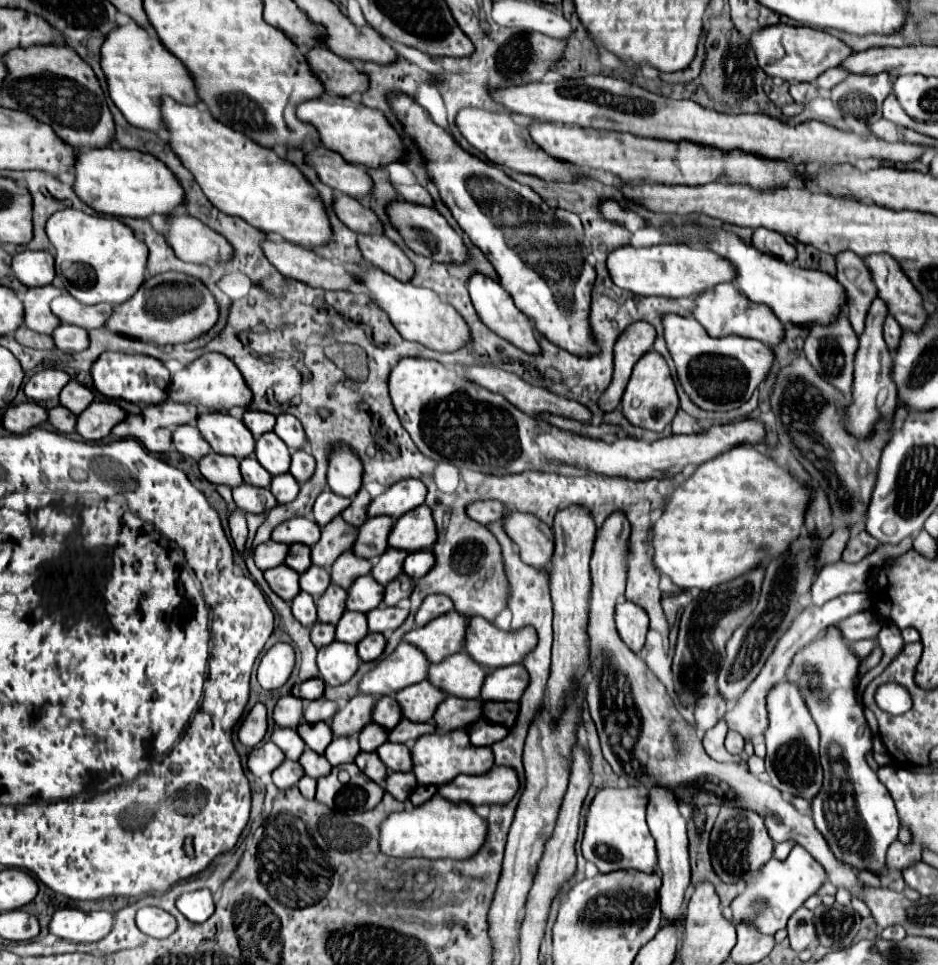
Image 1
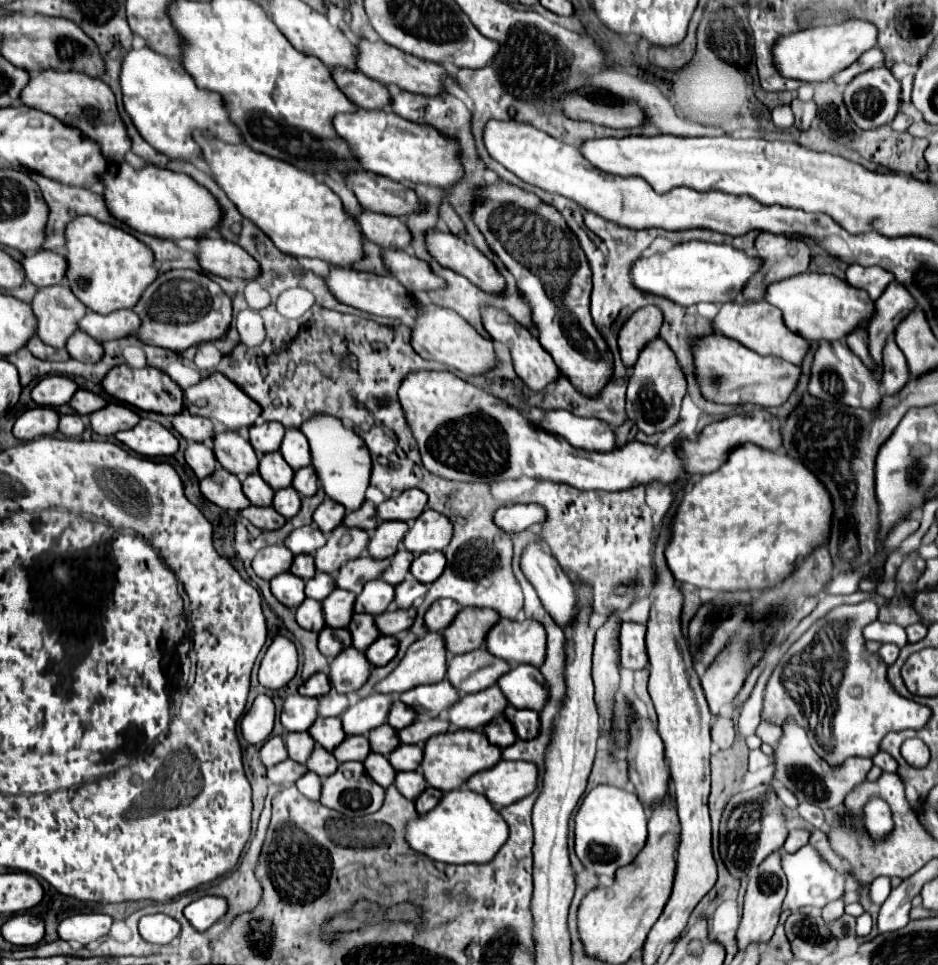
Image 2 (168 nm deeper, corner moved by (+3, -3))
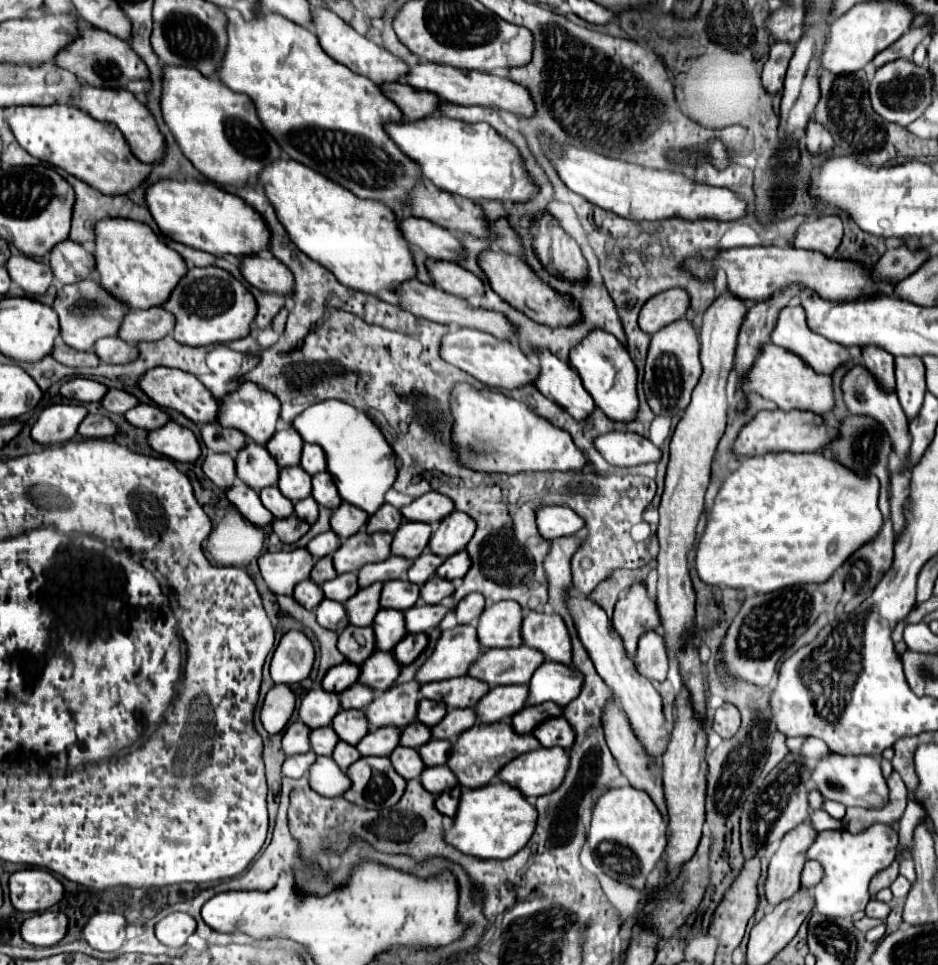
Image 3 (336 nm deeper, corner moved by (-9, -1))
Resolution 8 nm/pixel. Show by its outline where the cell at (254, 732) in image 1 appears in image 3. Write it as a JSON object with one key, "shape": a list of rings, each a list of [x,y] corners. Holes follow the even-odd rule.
{"shape":[[[279,684],[273,686],[263,702],[261,708],[261,724],[269,734],[277,734],[285,728],[291,714],[295,710],[295,694],[289,690],[289,686]]]}

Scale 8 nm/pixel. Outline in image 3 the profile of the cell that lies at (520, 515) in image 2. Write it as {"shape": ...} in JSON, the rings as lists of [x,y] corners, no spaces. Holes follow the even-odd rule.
{"shape":[[[541,506],[535,510],[535,524],[543,538],[553,540],[561,536],[571,536],[583,528],[583,520],[565,506]]]}

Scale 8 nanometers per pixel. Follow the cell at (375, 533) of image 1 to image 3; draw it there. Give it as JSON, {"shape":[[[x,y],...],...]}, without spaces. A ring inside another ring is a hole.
{"shape":[[[401,522],[397,532],[393,534],[391,554],[403,558],[417,558],[429,542],[433,528],[425,522]]]}

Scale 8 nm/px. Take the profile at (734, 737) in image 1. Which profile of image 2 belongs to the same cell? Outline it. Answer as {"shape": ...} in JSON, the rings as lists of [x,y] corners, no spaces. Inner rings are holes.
{"shape":[[[719,716],[717,722],[713,722],[713,726],[711,726],[711,738],[719,750],[727,750],[735,738],[733,720],[727,716]]]}

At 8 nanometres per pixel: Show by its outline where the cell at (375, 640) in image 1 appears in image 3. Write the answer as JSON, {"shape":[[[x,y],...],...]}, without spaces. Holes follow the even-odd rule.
{"shape":[[[407,634],[395,648],[393,654],[399,664],[411,664],[427,646],[427,634]]]}

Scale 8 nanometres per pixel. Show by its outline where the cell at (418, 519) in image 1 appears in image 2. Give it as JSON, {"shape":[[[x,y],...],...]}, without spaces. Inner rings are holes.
{"shape":[[[425,510],[417,520],[413,520],[409,532],[403,538],[403,546],[415,556],[435,550],[445,550],[453,536],[453,524],[445,514],[435,510]]]}

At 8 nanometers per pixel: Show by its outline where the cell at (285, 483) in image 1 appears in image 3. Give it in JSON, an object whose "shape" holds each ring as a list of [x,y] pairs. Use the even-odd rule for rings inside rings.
{"shape":[[[307,496],[307,498],[299,500],[299,502],[295,502],[295,514],[301,520],[313,524],[317,520],[317,514],[319,514],[319,504],[311,496]]]}

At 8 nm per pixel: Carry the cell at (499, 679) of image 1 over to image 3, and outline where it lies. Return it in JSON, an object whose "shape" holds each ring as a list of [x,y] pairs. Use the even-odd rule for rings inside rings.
{"shape":[[[545,660],[529,682],[529,704],[537,706],[543,702],[555,702],[565,708],[581,692],[581,674],[569,666]]]}

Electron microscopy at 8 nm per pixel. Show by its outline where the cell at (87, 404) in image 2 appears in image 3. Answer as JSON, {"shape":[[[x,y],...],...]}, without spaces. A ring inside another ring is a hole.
{"shape":[[[109,390],[103,400],[101,400],[101,406],[107,410],[107,412],[115,412],[115,414],[123,414],[125,410],[131,410],[133,406],[137,406],[137,398],[123,392],[123,390]]]}

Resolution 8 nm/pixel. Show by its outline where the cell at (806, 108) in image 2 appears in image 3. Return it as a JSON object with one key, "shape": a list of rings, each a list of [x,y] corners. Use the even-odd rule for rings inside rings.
{"shape":[[[811,118],[809,124],[807,124],[805,144],[807,144],[809,152],[827,152],[827,150],[833,146],[833,138],[831,138],[831,134],[825,130],[823,124],[819,124],[815,118]]]}

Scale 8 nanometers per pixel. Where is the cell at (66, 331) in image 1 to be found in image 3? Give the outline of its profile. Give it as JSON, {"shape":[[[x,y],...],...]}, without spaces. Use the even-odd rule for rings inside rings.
{"shape":[[[107,336],[95,342],[95,354],[105,364],[125,364],[137,356],[137,348],[117,336]]]}

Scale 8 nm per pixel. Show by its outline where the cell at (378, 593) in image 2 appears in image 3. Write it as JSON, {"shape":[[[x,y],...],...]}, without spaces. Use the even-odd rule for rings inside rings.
{"shape":[[[389,580],[381,590],[381,608],[393,610],[409,610],[419,600],[419,586],[407,580]]]}

